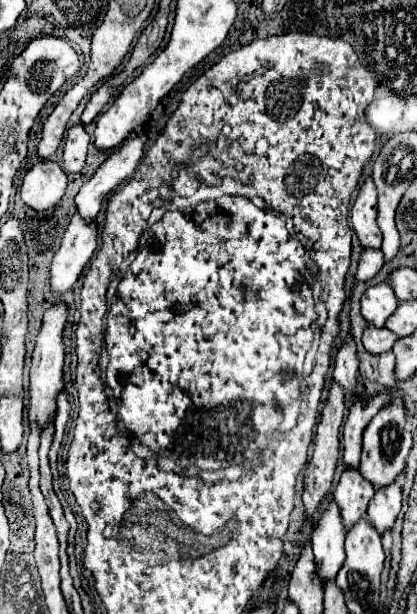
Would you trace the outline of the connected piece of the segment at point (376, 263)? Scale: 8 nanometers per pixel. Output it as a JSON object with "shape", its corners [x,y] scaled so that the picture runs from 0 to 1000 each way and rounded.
{"shape":[[[871,406],[861,438],[856,438],[856,458],[890,454],[914,435],[918,435],[918,412],[899,406]]]}

